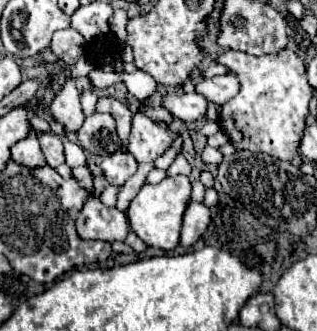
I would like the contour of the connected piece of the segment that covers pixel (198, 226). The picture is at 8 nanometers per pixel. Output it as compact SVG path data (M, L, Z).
M192 201L186 209L186 213L184 213L180 245L182 247L192 247L204 235L208 223L210 223L210 209L202 203Z

